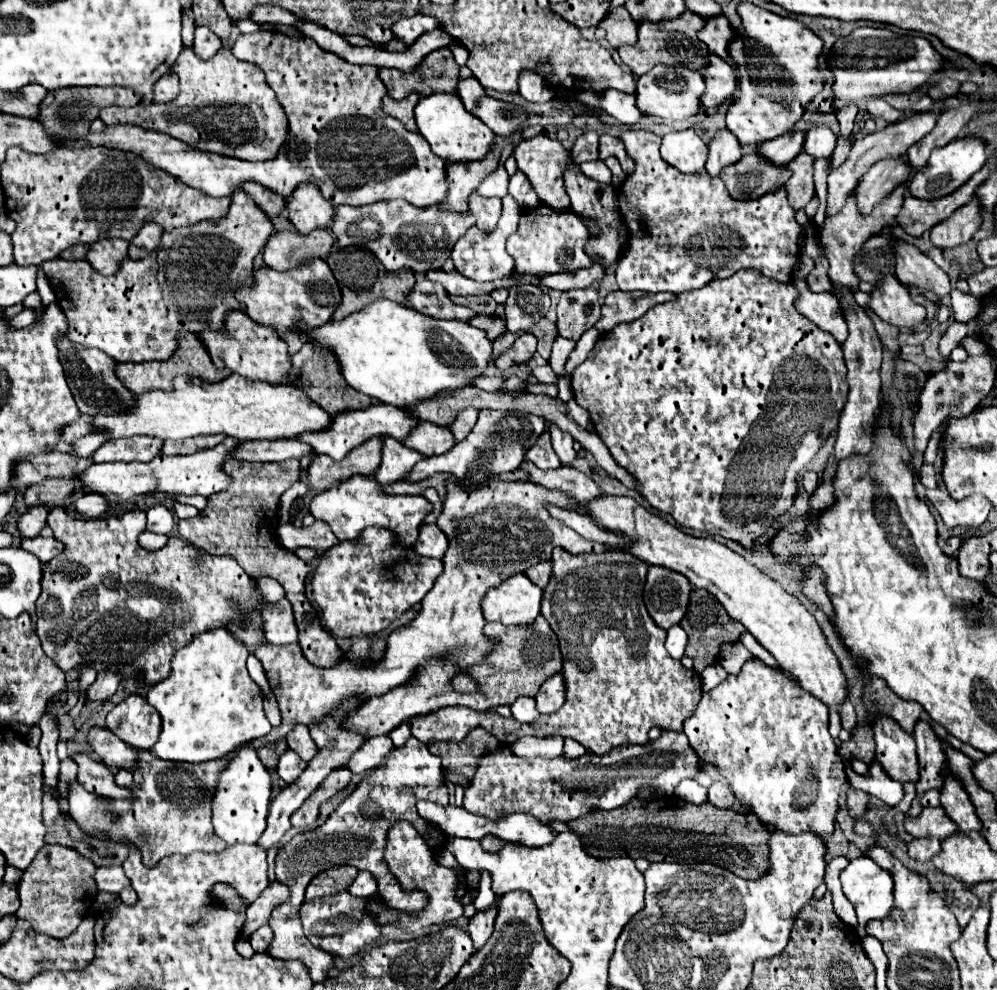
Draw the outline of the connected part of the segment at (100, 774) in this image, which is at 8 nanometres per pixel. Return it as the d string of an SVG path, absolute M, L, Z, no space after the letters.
M74 755L72 759L78 761L78 781L86 791L108 799L134 801L134 791L128 787L120 787L114 781L114 773L102 761L90 755Z

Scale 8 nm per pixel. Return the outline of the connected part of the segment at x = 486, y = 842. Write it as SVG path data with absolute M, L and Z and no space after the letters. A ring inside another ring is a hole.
M486 835L486 837L480 839L482 849L488 851L488 853L500 853L500 849L504 849L506 843L508 843L508 841L504 841L504 839L500 839L500 837L494 837L494 835Z

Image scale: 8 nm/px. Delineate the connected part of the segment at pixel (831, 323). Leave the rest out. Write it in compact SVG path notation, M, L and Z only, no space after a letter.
M794 279L792 285L798 291L794 307L798 313L808 317L814 325L834 335L836 341L844 343L846 339L846 321L842 319L838 299L832 293L814 293L808 289L806 279Z

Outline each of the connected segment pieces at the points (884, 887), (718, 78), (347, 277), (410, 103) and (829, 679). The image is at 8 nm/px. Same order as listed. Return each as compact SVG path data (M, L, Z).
M858 857L852 859L848 863L848 867L840 873L840 881L842 881L842 891L844 895L850 899L850 903L856 909L858 915L858 931L864 931L864 925L872 919L884 919L890 915L892 907L894 907L894 879L892 875L882 869L880 865L876 865L870 857Z
M712 55L712 61L704 73L704 79L706 79L708 89L704 93L702 105L708 109L722 105L738 89L738 81L736 81L736 75L734 75L730 63L726 63L724 59L720 59L716 55Z
M352 247L334 249L326 261L328 261L328 265L330 265L340 289L342 289L342 301L340 301L336 313L332 315L332 321L342 321L352 313L362 311L366 307L366 303L372 303L378 299L390 299L390 301L400 303L404 307L408 305L408 295L416 283L412 271L404 269L404 271L390 273L380 265L380 261L372 253L368 253L366 249L352 249Z
M412 93L408 95L404 101L394 101L392 97L384 97L382 99L382 111L392 115L394 119L398 119L408 131L418 131L416 127L416 121L414 121L414 107L418 103L418 93Z
M600 495L588 501L584 507L584 513L556 505L548 505L546 509L554 519L562 521L588 541L616 545L650 565L662 565L684 573L694 587L716 595L728 615L740 621L758 639L758 643L772 653L780 667L800 681L804 691L818 697L830 709L842 709L848 699L848 679L840 667L838 657L828 645L822 627L794 595L786 593L776 581L766 577L738 553L730 551L724 543L712 537L700 539L686 535L676 525L650 513L632 497Z

